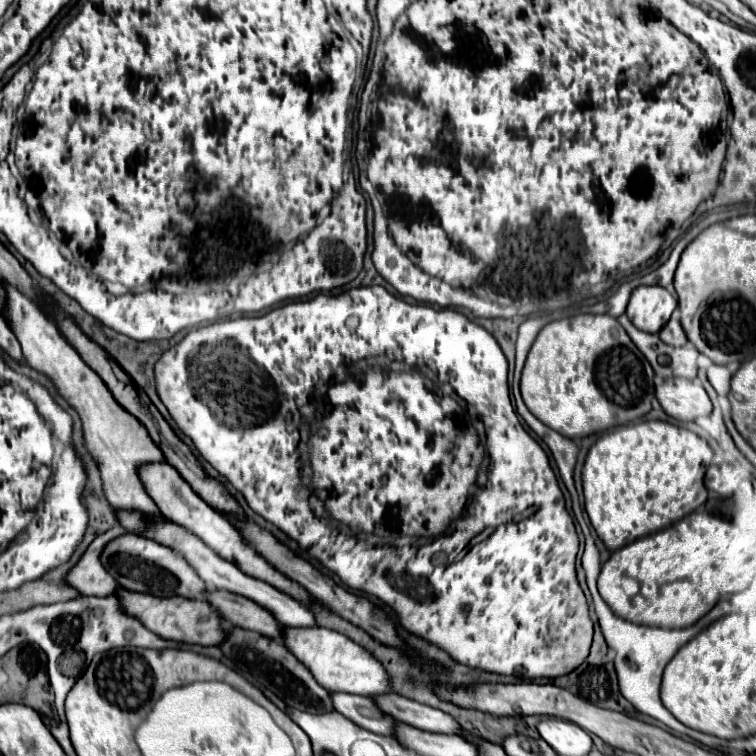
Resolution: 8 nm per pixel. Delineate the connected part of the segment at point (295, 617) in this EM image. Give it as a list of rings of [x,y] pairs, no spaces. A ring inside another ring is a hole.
[[[164,524],[164,528],[160,528],[160,532],[156,532],[156,536],[148,536],[150,540],[156,540],[158,544],[164,544],[176,552],[180,552],[180,556],[184,556],[184,560],[188,560],[188,564],[192,564],[192,568],[196,568],[196,574],[210,586],[210,588],[220,588],[220,590],[228,590],[234,594],[240,594],[244,598],[254,600],[258,606],[266,608],[282,626],[292,626],[292,628],[302,628],[302,626],[314,626],[314,616],[312,612],[308,612],[306,606],[302,606],[298,600],[294,600],[292,596],[280,592],[278,588],[270,586],[264,580],[252,578],[248,574],[244,574],[240,568],[236,568],[232,562],[220,558],[216,552],[212,552],[212,548],[208,548],[196,534],[188,532],[184,526],[178,524]]]

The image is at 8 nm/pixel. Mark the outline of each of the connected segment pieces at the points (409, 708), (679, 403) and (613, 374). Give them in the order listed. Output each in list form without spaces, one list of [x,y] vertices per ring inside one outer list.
[[[392,692],[392,696],[376,696],[372,700],[376,700],[376,704],[380,704],[384,712],[388,712],[388,716],[396,716],[396,720],[410,724],[414,728],[442,734],[458,734],[460,730],[460,724],[452,716],[444,714],[442,710],[420,704],[416,700],[404,698],[400,694]]]
[[[686,378],[664,380],[656,388],[656,398],[662,410],[680,422],[692,422],[712,412],[712,402],[704,386]]]
[[[578,314],[572,318],[562,318],[546,324],[538,338],[534,340],[530,354],[522,370],[522,398],[528,404],[528,410],[544,420],[556,432],[564,432],[568,438],[584,438],[614,426],[628,424],[642,418],[652,410],[654,400],[654,370],[638,348],[632,344],[624,328],[618,332],[618,320],[608,314]]]

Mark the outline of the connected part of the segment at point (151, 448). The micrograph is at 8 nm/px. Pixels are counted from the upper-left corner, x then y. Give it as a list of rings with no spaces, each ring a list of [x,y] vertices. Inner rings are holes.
[[[4,284],[4,288],[8,296],[4,306],[4,316],[8,318],[12,332],[22,344],[24,358],[34,370],[44,374],[54,384],[58,394],[78,412],[82,420],[84,444],[98,466],[102,488],[108,502],[114,508],[142,510],[148,520],[162,520],[164,516],[160,514],[154,500],[146,494],[138,478],[138,466],[142,462],[164,460],[160,448],[152,442],[148,430],[114,400],[114,396],[110,394],[102,378],[80,358],[80,354],[70,346],[70,342],[58,332],[56,324],[46,316],[42,316],[42,312],[32,300],[28,300],[10,284]]]

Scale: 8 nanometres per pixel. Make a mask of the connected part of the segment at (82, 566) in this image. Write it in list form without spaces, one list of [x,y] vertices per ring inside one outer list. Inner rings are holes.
[[[112,526],[104,534],[98,534],[92,540],[92,544],[86,548],[82,558],[76,562],[76,566],[72,566],[64,574],[66,584],[72,584],[72,588],[76,588],[84,596],[110,596],[110,594],[114,594],[118,588],[118,582],[106,572],[98,554],[102,552],[106,542],[110,542],[112,538],[116,538],[120,534],[126,534],[126,530],[120,526]]]

